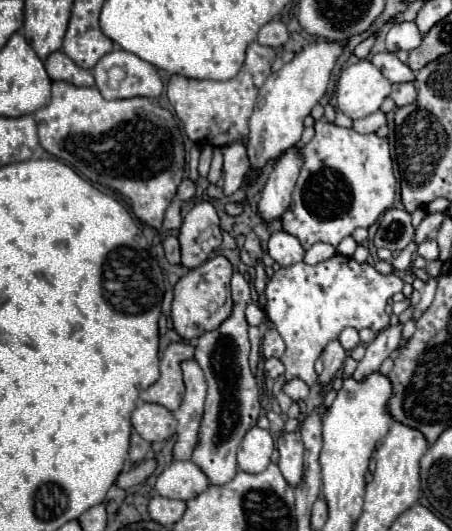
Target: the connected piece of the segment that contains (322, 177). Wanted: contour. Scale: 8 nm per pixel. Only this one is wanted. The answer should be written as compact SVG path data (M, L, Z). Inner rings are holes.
M315 121L315 135L303 147L303 167L291 205L281 215L283 231L295 235L305 249L323 241L333 247L357 227L371 227L395 199L395 175L387 137L357 133L335 123Z

